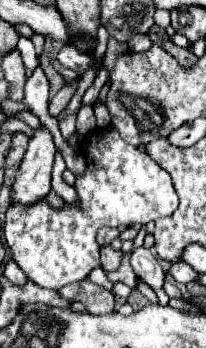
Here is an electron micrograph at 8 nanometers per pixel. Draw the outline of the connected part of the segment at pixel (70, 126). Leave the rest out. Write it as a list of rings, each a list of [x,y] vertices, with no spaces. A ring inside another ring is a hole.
[[[70,115],[66,119],[59,122],[59,128],[63,138],[68,139],[77,133],[76,131],[76,115]]]

